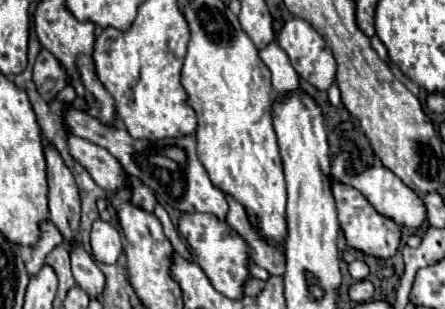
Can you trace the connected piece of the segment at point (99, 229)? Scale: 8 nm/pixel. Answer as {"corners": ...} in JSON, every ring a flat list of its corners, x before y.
{"corners":[[102,220,92,224,92,256,96,262,102,264,116,264,118,256,122,254,122,236,120,232]]}

